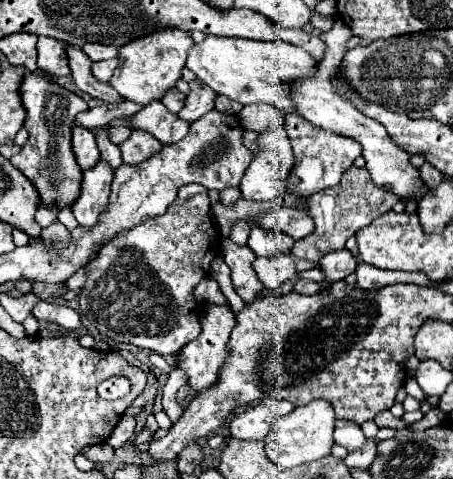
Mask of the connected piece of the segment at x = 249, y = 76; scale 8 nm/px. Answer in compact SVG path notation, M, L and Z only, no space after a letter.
M206 36L204 42L194 44L188 50L186 66L198 76L198 80L206 82L214 92L230 100L236 100L240 104L264 102L284 110L286 114L296 110L290 94L286 92L286 84L298 78L314 76L316 72L314 58L298 46L286 42L258 42L226 36Z

